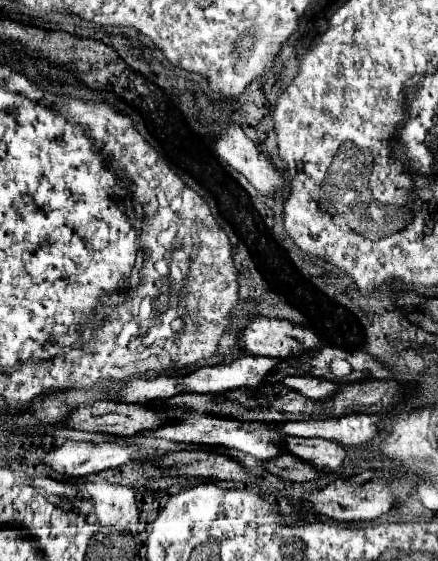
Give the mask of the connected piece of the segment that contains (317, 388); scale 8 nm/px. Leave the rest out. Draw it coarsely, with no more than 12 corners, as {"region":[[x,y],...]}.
{"region":[[287,376],[283,384],[307,398],[329,398],[337,384],[313,376]]}

